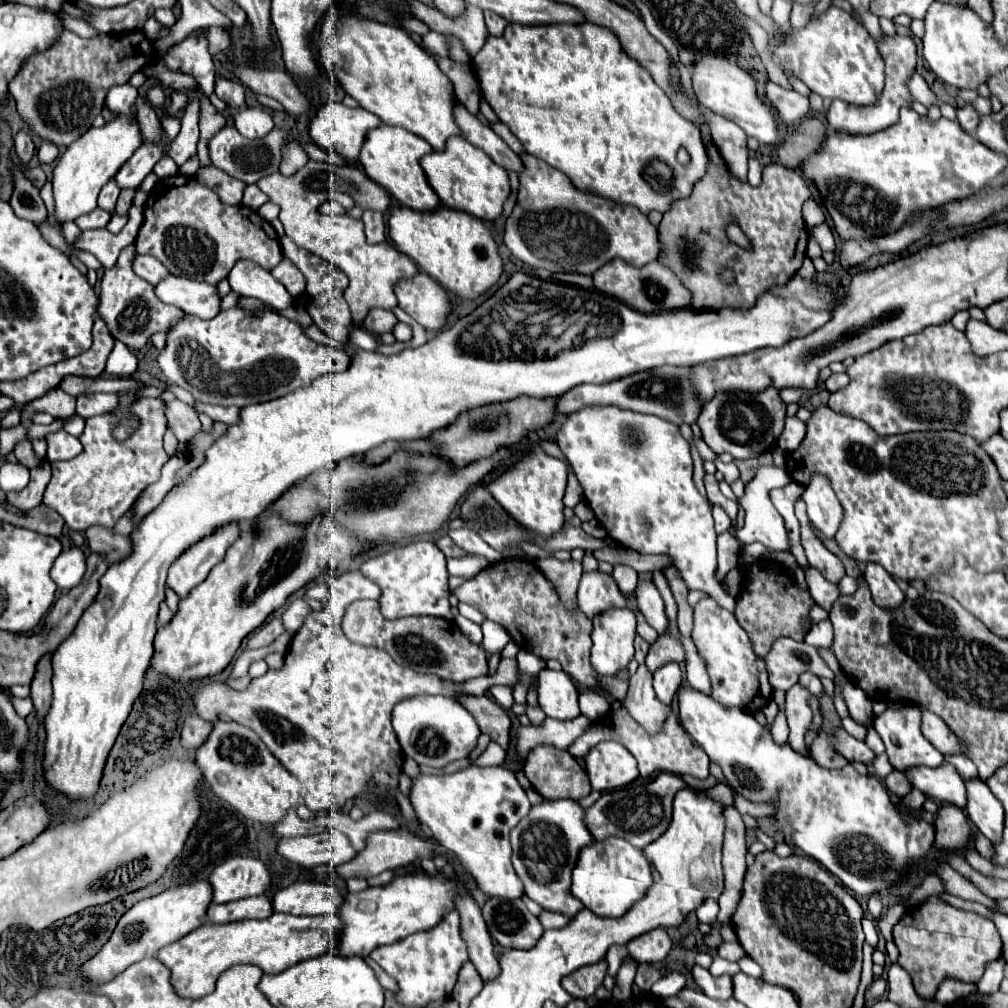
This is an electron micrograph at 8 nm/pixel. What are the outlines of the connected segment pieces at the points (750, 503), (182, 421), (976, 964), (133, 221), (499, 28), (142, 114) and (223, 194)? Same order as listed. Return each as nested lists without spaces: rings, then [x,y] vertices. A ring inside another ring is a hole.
[[[760,467],[758,469],[756,477],[746,485],[744,497],[738,499],[740,505],[746,511],[746,525],[736,531],[738,539],[754,539],[754,541],[760,541],[762,545],[766,545],[768,551],[774,551],[774,553],[790,553],[790,547],[792,545],[788,541],[788,533],[786,533],[786,527],[784,527],[784,519],[782,519],[782,515],[776,511],[776,507],[768,499],[768,491],[770,489],[784,487],[790,481],[792,479],[790,479],[790,475],[788,475],[786,469],[778,469],[778,467]]]
[[[170,397],[166,407],[166,417],[168,417],[168,427],[174,429],[178,441],[188,441],[202,427],[198,413],[194,413],[194,407],[182,403],[176,397]]]
[[[930,897],[926,903],[918,905],[914,909],[908,909],[904,913],[904,917],[894,925],[894,943],[900,951],[898,963],[900,963],[900,967],[904,967],[910,973],[910,977],[914,981],[914,989],[920,997],[934,997],[940,981],[946,977],[954,977],[954,979],[968,981],[968,983],[978,983],[978,979],[984,975],[986,965],[1002,957],[1002,947],[1004,947],[994,921],[990,921],[988,917],[982,917],[974,911],[956,909],[940,897]]]
[[[132,205],[128,211],[128,225],[118,235],[110,233],[106,227],[90,229],[78,237],[76,247],[90,251],[92,255],[96,255],[96,259],[102,263],[104,269],[110,269],[116,265],[120,249],[134,241],[140,227],[142,227],[142,209]]]
[[[484,11],[484,19],[486,19],[486,27],[492,35],[500,37],[504,33],[504,27],[508,25],[500,15],[496,15],[494,11]]]
[[[144,97],[136,99],[136,115],[138,115],[138,123],[142,125],[144,137],[148,137],[150,141],[156,141],[160,137],[160,127],[158,127],[160,123],[154,107]]]
[[[212,165],[200,167],[196,171],[196,177],[198,177],[198,181],[204,181],[204,185],[210,187],[220,197],[222,203],[226,203],[226,205],[240,205],[242,191],[246,187],[242,181],[226,175],[224,171],[220,171],[220,169],[212,167]]]

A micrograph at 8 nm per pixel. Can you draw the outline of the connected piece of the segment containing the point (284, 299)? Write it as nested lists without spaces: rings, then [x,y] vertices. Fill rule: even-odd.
[[[238,261],[228,275],[228,283],[238,295],[256,297],[278,311],[294,305],[294,299],[286,293],[284,285],[278,283],[270,271],[252,261]]]

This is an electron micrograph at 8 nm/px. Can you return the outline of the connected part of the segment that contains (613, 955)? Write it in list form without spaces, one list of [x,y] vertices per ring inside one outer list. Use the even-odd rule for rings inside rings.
[[[610,947],[608,953],[606,953],[606,961],[608,961],[608,975],[616,979],[618,975],[618,969],[620,969],[620,963],[622,959],[626,957],[626,947]]]

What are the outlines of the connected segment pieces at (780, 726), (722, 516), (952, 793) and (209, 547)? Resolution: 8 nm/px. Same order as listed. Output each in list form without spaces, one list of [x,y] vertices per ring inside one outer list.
[[[778,711],[776,719],[774,719],[774,725],[772,725],[772,735],[774,735],[776,743],[786,743],[788,741],[788,721],[786,721],[784,711]]]
[[[714,505],[714,507],[712,507],[712,515],[714,515],[714,523],[716,523],[716,533],[724,533],[724,531],[732,525],[728,513],[726,513],[722,507]]]
[[[938,765],[938,767],[912,767],[906,771],[910,783],[924,791],[928,797],[940,799],[944,803],[958,805],[960,809],[966,807],[966,781],[952,765]]]
[[[226,525],[226,529],[218,529],[214,537],[204,537],[198,541],[198,545],[192,545],[170,565],[168,569],[168,585],[180,595],[186,597],[190,589],[194,589],[200,581],[204,581],[214,565],[222,561],[226,555],[226,549],[238,539],[240,527],[238,525]]]

